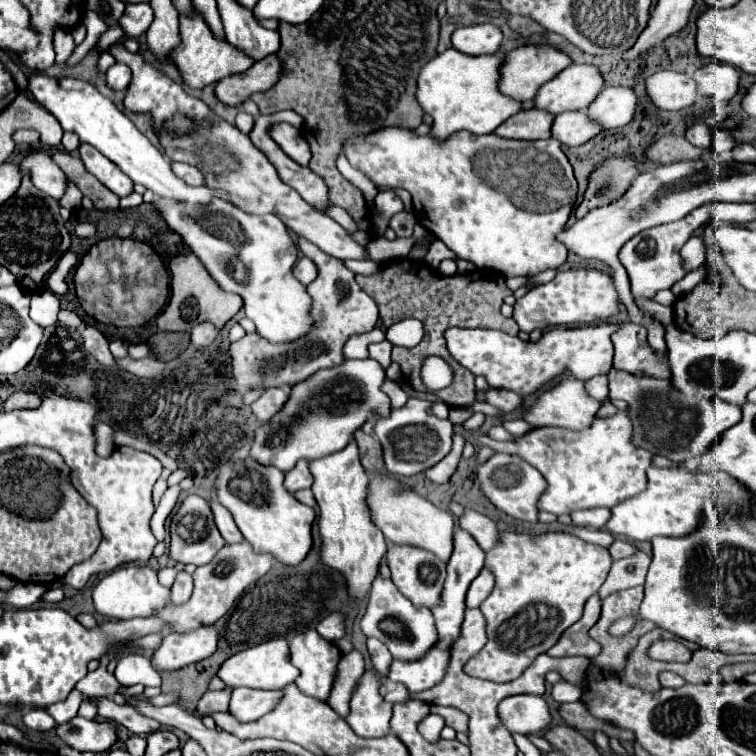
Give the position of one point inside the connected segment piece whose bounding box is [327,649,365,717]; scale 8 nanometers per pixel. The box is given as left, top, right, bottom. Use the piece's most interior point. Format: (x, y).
(351, 667)

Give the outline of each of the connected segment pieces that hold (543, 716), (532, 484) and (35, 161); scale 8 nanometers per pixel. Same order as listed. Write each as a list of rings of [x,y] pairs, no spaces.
[[[515,695],[499,703],[499,717],[511,733],[541,733],[551,725],[549,707],[543,697]]]
[[[497,453],[493,455],[489,461],[485,461],[483,465],[479,465],[477,469],[477,481],[481,487],[481,493],[503,513],[511,515],[513,519],[519,521],[537,521],[537,499],[539,493],[545,489],[545,481],[541,477],[541,473],[527,465],[523,459],[519,457],[511,457],[511,455],[503,455]]]
[[[31,151],[19,165],[23,175],[29,175],[33,185],[47,193],[53,199],[61,199],[65,193],[65,173],[53,163],[51,155],[47,151]]]

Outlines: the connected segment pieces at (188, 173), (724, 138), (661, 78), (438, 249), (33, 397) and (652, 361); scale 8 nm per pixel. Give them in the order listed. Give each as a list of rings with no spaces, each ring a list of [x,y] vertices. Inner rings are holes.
[[[173,163],[171,169],[173,169],[173,173],[175,173],[179,179],[183,179],[187,185],[203,185],[203,175],[199,173],[197,167],[191,167],[191,165],[187,165],[187,163]]]
[[[715,129],[713,131],[713,149],[717,153],[725,153],[731,151],[735,145],[739,145],[743,141],[733,141],[733,137],[727,133],[727,129]]]
[[[659,71],[645,79],[645,89],[651,103],[663,111],[679,111],[695,101],[695,81],[685,73]]]
[[[433,241],[431,243],[431,249],[429,249],[429,253],[425,255],[425,261],[433,267],[433,269],[437,269],[437,265],[443,261],[443,259],[459,259],[455,253],[451,253],[451,249],[447,249],[445,245],[443,245],[443,241]]]
[[[15,391],[5,403],[3,409],[5,411],[15,411],[15,409],[35,409],[41,405],[41,395],[33,393],[33,391]]]
[[[625,321],[611,335],[611,341],[615,345],[615,361],[613,361],[615,369],[669,379],[667,357],[665,355],[659,357],[651,351],[647,343],[647,329],[643,325]]]

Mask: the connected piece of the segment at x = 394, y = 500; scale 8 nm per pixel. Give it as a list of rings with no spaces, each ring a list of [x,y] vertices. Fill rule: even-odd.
[[[369,473],[367,487],[367,509],[371,513],[373,525],[385,535],[385,539],[401,545],[415,545],[435,553],[439,559],[449,561],[451,557],[451,537],[455,527],[455,517],[429,503],[425,497],[407,489],[401,481],[391,479],[387,475]]]

